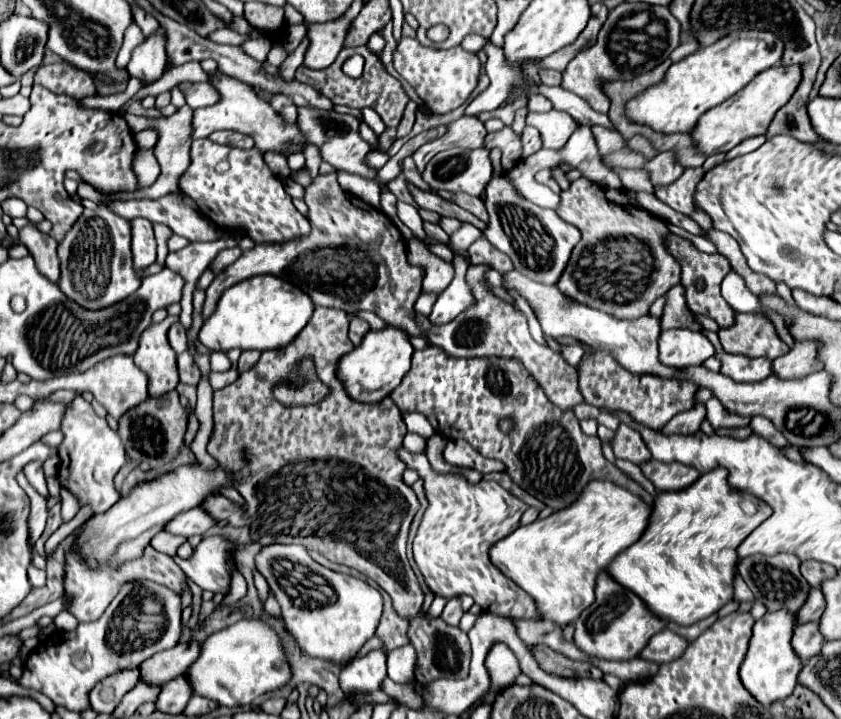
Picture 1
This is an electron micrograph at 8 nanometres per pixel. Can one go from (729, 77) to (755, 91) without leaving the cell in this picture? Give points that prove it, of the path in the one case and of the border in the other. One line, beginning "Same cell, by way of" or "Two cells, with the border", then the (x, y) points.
Two cells, with the border (720, 104), (729, 100), (736, 92), (745, 88), (746, 84), (749, 84), (757, 75), (761, 75), (763, 71), (770, 68)

